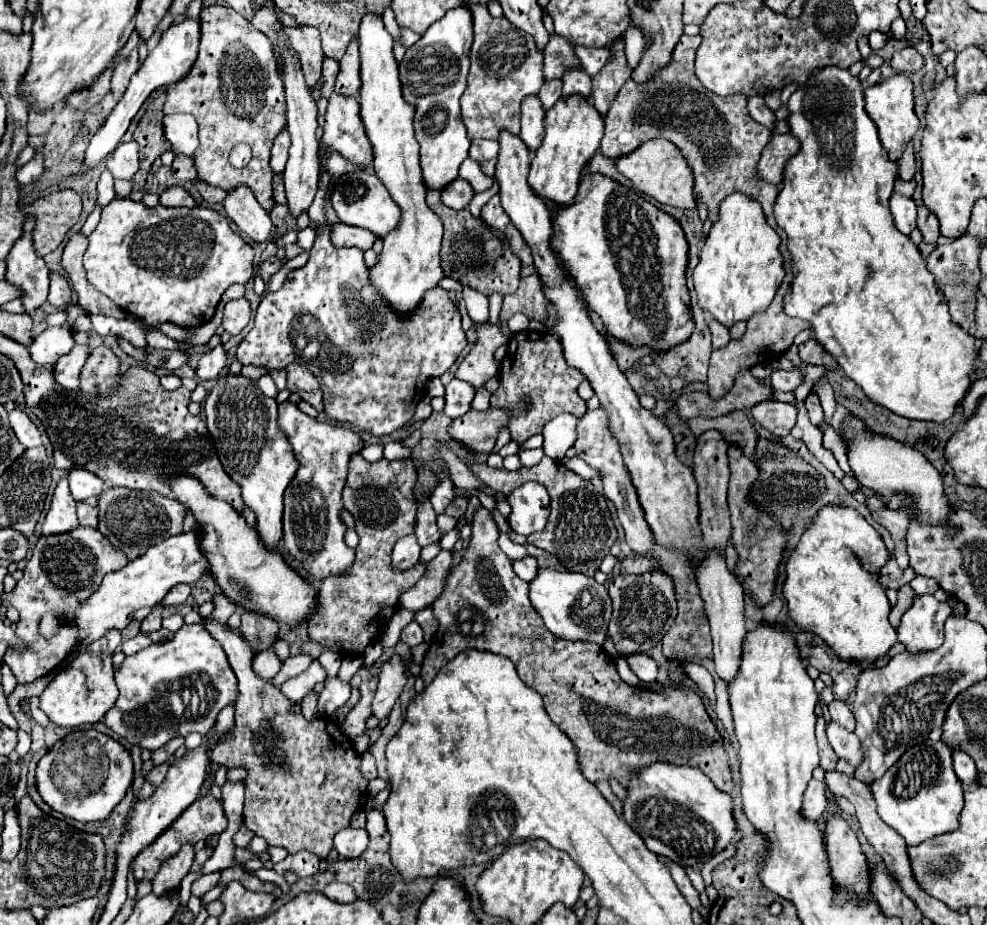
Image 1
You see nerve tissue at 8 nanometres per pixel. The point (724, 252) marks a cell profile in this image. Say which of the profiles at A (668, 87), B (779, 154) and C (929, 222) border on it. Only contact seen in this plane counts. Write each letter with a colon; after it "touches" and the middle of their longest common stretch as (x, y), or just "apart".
A: touches (748, 196)
B: apart
C: apart

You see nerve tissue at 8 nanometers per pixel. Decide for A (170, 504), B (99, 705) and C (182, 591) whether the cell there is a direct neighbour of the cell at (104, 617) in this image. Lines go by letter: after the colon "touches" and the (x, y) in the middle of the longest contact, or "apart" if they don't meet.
A: touches (142, 553)
B: touches (105, 634)
C: touches (171, 588)

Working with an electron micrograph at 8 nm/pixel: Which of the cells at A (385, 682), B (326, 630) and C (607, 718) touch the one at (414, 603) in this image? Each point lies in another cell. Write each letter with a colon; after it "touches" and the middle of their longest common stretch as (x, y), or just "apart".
A: apart
B: touches (411, 586)
C: touches (443, 586)

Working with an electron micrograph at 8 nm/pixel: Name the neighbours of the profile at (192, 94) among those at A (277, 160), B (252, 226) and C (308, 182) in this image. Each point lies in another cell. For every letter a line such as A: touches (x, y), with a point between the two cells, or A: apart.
A: touches (270, 151)
B: touches (253, 195)
C: touches (282, 84)

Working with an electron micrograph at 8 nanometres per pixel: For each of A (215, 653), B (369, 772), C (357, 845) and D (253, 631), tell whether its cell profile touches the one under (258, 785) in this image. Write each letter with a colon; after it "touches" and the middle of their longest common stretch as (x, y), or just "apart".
A: touches (226, 658)
B: touches (361, 770)
C: touches (336, 833)
D: touches (246, 641)

